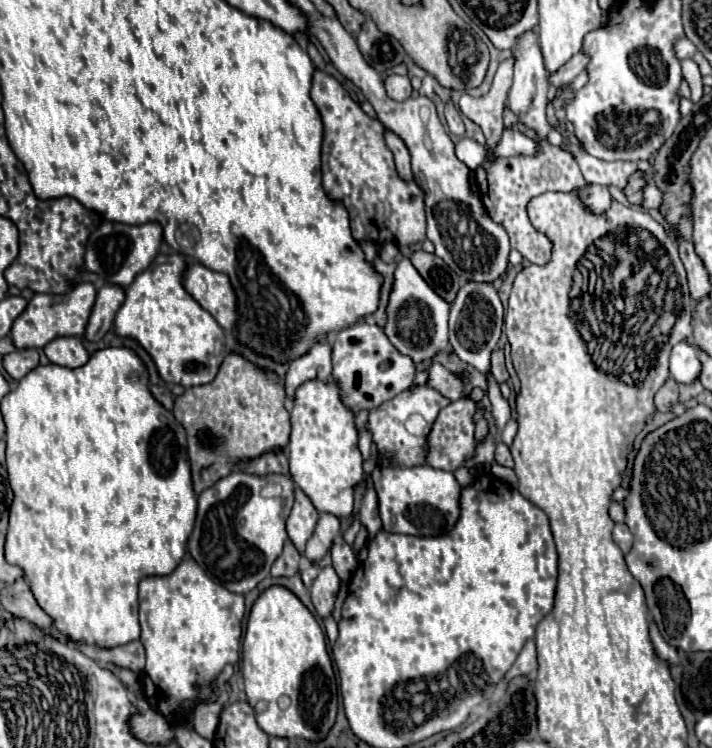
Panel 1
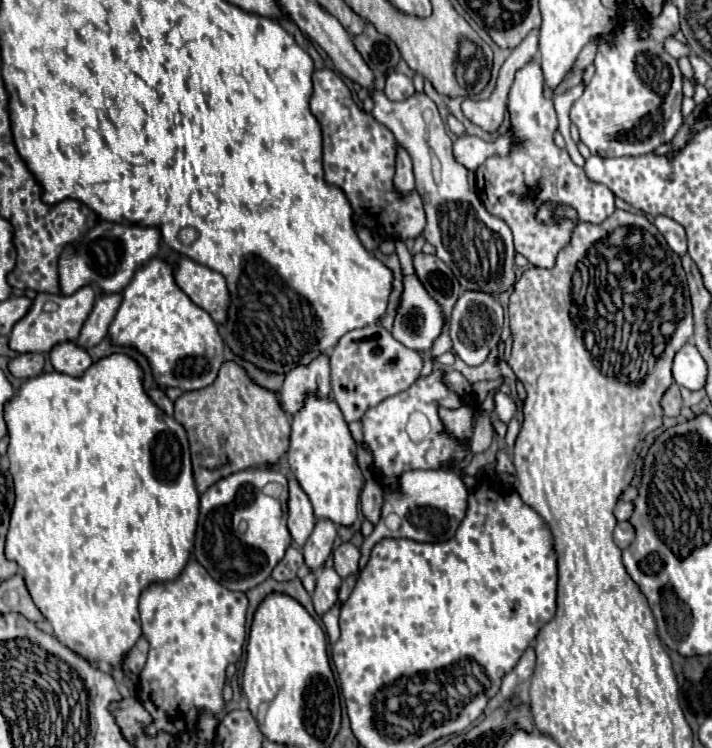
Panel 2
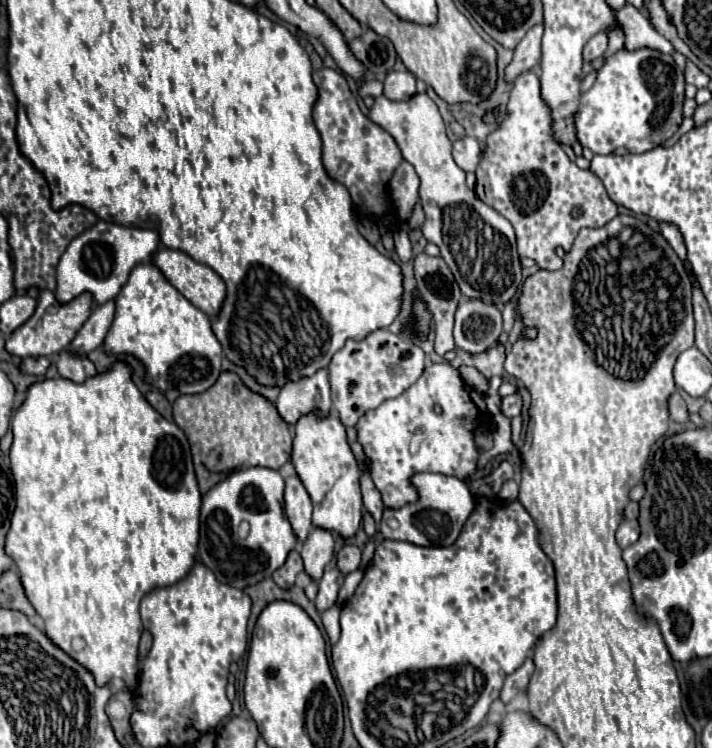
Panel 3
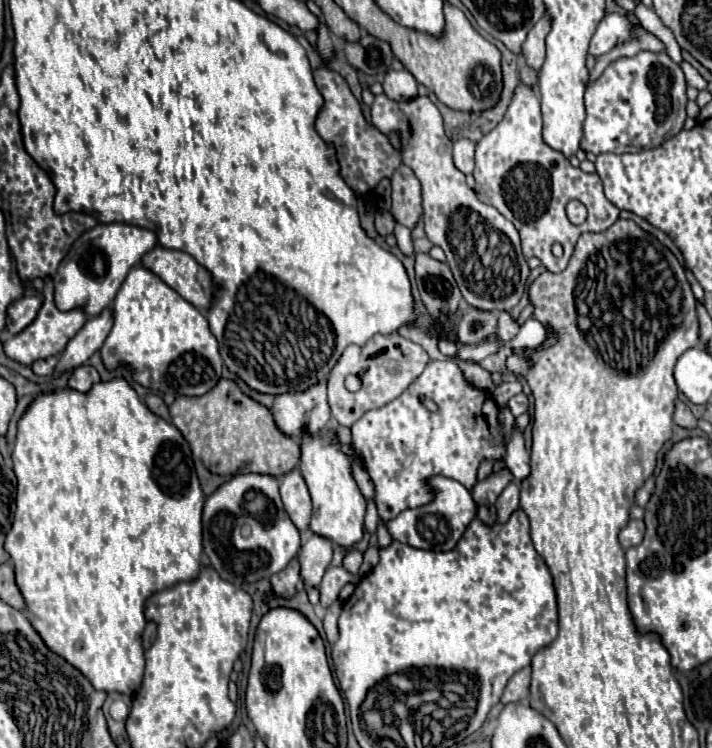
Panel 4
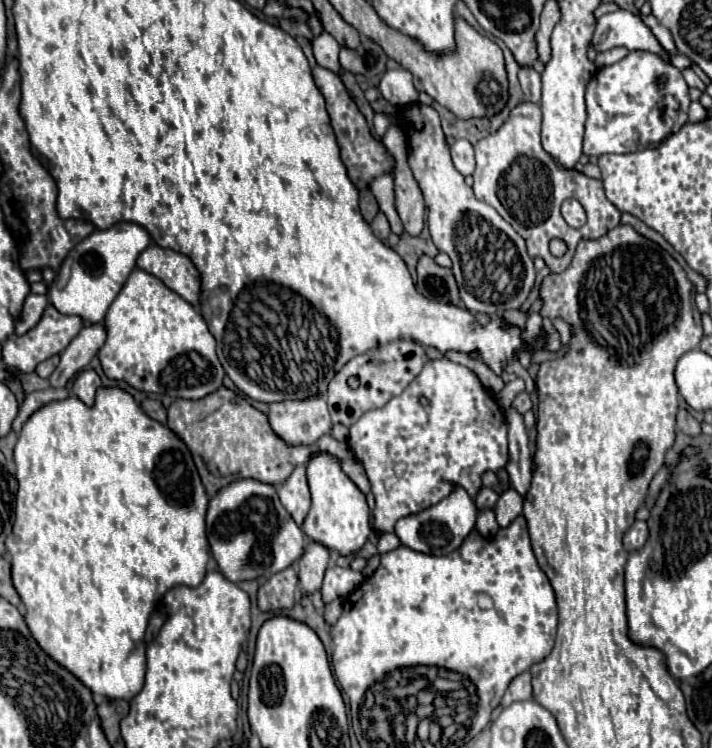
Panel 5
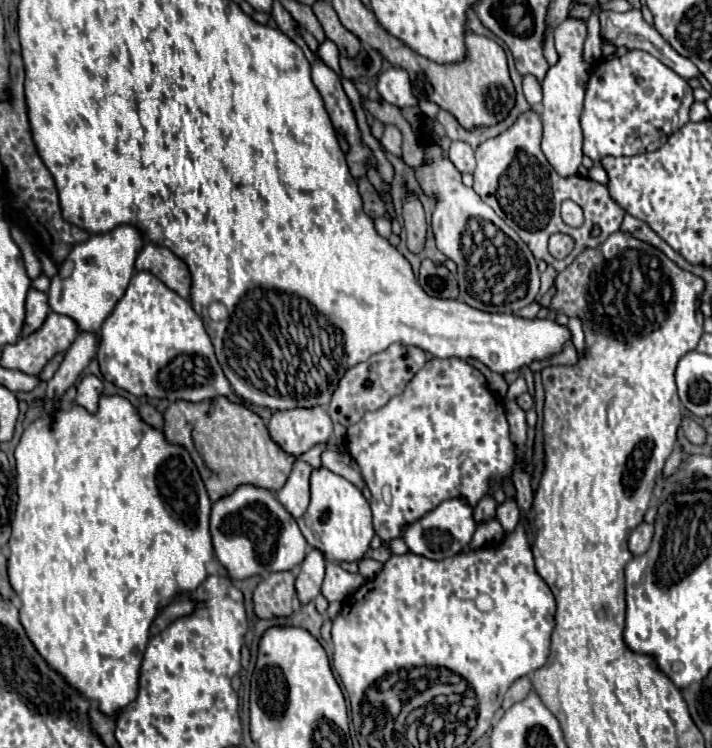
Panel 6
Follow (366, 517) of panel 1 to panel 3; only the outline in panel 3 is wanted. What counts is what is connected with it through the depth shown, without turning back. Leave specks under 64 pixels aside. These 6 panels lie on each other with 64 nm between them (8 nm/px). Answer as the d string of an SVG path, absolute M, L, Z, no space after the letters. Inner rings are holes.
M368 472L360 474L360 488L362 488L362 496L364 496L364 506L366 510L374 516L377 526L380 525L383 515L382 500L380 500L380 492L376 490L372 478Z

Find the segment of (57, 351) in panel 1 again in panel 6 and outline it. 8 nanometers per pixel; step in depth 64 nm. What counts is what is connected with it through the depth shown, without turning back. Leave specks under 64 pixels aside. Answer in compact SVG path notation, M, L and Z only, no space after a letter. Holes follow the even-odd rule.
M88 374L82 378L78 384L78 394L76 394L76 404L86 408L90 414L96 414L98 410L98 400L104 394L104 384L96 376Z

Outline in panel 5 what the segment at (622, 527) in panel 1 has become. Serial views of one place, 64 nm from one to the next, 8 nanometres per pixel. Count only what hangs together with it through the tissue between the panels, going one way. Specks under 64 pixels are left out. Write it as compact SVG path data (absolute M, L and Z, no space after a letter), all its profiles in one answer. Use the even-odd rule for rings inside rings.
M636 520L634 526L624 534L624 548L628 552L640 550L648 540L648 524L644 520Z

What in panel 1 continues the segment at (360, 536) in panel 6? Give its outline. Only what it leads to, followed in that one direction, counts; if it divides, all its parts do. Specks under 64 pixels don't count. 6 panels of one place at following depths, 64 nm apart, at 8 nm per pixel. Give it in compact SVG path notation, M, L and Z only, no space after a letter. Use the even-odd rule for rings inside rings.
M320 380L304 382L296 390L296 398L292 404L292 434L290 444L286 448L290 460L290 476L304 490L304 494L312 500L314 508L320 514L332 514L336 518L350 518L354 512L354 488L362 482L362 456L358 450L358 432L354 428L354 414L340 402L340 390L330 380L328 384Z

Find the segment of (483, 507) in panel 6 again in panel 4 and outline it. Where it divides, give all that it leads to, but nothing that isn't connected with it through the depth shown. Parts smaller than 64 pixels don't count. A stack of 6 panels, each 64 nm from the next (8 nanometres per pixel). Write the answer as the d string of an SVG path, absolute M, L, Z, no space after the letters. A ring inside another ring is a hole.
M504 468L496 474L492 474L490 478L486 478L484 482L478 482L472 490L472 496L474 496L474 502L478 506L484 506L484 504L494 504L496 498L500 496L500 492L512 482L512 474Z

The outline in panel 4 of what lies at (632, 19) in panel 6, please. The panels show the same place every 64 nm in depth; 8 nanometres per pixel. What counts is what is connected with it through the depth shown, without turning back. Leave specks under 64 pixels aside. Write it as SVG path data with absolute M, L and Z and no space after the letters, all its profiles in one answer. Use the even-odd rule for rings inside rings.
M616 12L606 14L590 40L588 52L592 56L606 54L614 46L630 42L632 36L634 36L634 24L628 20L626 14L616 14Z

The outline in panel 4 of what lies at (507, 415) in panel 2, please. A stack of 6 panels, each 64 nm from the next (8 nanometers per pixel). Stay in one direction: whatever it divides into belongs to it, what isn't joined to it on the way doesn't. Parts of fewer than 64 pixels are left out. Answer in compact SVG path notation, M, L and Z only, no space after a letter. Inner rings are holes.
M518 394L518 396L514 396L514 398L508 402L508 408L512 410L514 416L524 414L524 412L528 410L528 398L526 398L526 394Z

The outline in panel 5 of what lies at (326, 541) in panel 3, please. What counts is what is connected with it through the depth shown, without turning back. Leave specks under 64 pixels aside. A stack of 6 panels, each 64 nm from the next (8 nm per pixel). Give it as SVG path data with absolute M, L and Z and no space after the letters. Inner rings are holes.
M308 542L302 558L298 560L298 580L302 596L310 596L320 590L320 584L324 580L324 572L328 566L330 552L316 542Z

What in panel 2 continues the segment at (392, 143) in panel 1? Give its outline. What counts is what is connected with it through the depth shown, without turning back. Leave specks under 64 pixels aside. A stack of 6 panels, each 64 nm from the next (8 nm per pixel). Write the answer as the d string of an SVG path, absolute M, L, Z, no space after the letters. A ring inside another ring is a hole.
M398 145L398 154L396 157L396 171L394 176L394 190L400 196L406 196L414 192L414 173L413 165L408 153Z

